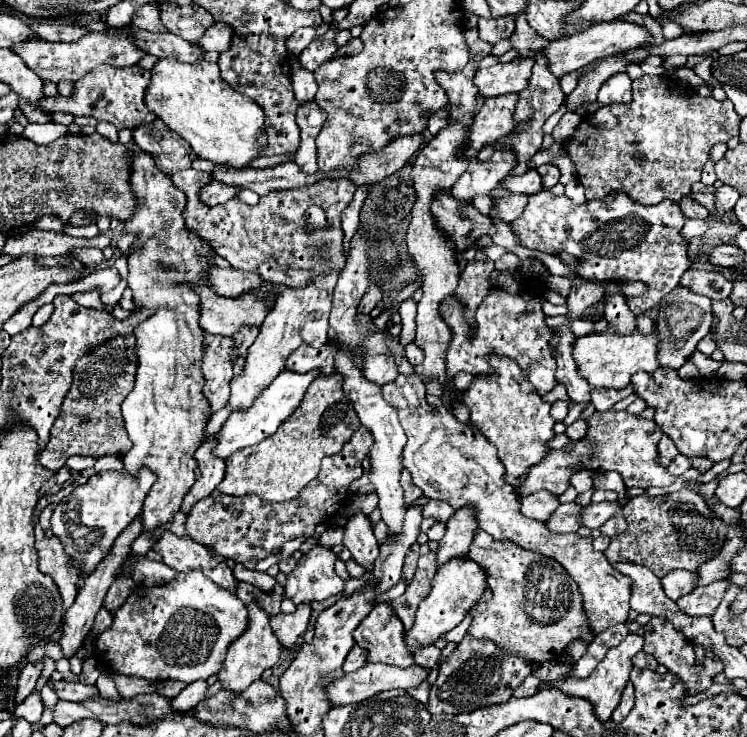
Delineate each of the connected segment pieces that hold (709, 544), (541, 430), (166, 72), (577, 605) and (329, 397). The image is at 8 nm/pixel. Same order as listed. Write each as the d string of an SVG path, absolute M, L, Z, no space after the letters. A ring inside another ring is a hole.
M677 490L663 496L633 496L623 506L627 530L611 538L609 548L603 552L611 564L635 562L651 568L659 578L673 570L697 570L707 558L719 554L719 546L727 540L729 526L719 520L691 490Z
M491 358L489 364L497 370L491 376L475 376L469 390L463 392L463 402L471 410L473 426L497 446L499 460L505 466L505 480L513 486L523 482L523 474L531 470L551 450L547 442L555 438L555 420L549 416L551 404L545 404L539 394L525 392L521 384L529 384L521 368L507 358Z
M161 58L151 70L151 84L145 92L147 108L173 132L185 138L193 152L215 164L247 168L265 148L265 114L257 102L233 90L211 62L185 64L175 58Z
M483 530L475 532L469 558L487 568L487 584L493 590L489 602L477 602L469 610L473 620L469 634L473 638L507 646L511 654L519 654L529 664L557 658L573 638L583 636L585 642L593 640L579 586L575 586L575 580L553 558L523 550L511 542L495 542Z
M339 374L319 376L307 390L301 406L279 426L275 434L263 442L237 450L227 458L227 472L217 486L219 492L231 496L257 494L269 502L295 500L301 490L319 474L321 458L335 454L359 428L359 418L341 390Z

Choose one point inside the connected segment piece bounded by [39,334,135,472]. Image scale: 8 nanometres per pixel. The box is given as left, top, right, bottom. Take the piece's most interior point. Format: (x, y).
(90, 424)

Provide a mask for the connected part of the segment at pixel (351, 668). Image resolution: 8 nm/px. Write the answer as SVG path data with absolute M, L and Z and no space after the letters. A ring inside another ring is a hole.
M353 646L353 650L345 658L343 670L345 672L355 672L355 670L359 670L365 664L367 664L367 650L363 650L361 646Z

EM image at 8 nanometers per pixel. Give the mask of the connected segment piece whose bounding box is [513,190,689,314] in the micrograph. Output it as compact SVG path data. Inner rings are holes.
M541 190L529 196L529 204L525 206L523 214L513 222L513 230L521 238L521 244L531 250L547 254L567 252L575 256L579 260L577 274L581 278L611 280L611 282L635 282L635 280L647 282L649 290L643 296L627 298L631 312L641 314L659 304L661 298L679 284L679 278L689 268L687 240L681 236L685 220L687 218L677 202L661 202L659 206L639 206L639 202L631 202L625 194L607 194L605 200L587 200L585 204L577 206L567 196L553 196L549 190Z

